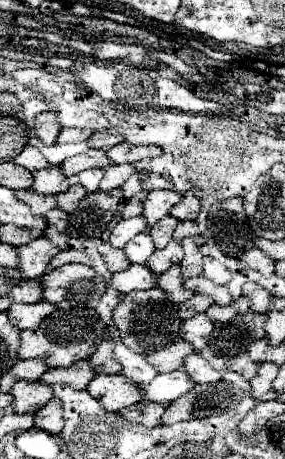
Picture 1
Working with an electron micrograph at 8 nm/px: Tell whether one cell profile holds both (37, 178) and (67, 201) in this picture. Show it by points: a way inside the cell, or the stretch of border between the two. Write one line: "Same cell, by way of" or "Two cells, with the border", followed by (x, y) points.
Two cells, with the border (56, 196), (60, 193), (63, 193), (64, 191), (67, 191), (69, 189), (69, 186), (71, 184), (75, 184), (75, 182)

